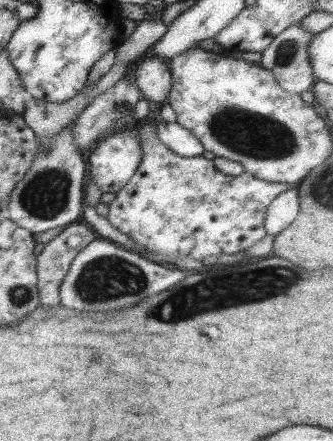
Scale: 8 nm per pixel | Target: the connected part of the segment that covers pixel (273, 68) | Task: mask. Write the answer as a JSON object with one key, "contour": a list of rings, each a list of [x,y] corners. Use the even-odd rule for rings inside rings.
{"contour":[[[299,24],[288,26],[262,50],[258,64],[274,74],[282,90],[299,95],[313,85],[315,79],[306,53],[312,37],[314,33]]]}

